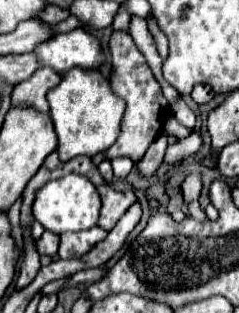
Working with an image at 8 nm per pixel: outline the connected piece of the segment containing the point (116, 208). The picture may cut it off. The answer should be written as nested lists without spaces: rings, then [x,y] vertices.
[[[105,184],[97,186],[97,192],[99,192],[101,202],[103,202],[101,216],[99,216],[97,224],[105,230],[111,230],[117,224],[117,220],[127,212],[127,208],[131,204],[135,204],[135,200],[137,200],[131,190],[115,190],[115,188],[105,186]]]

